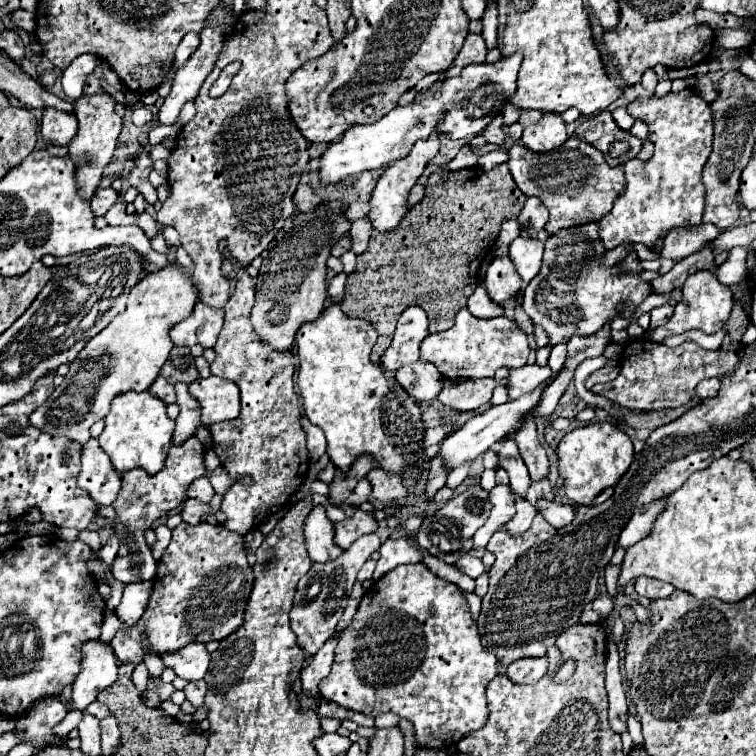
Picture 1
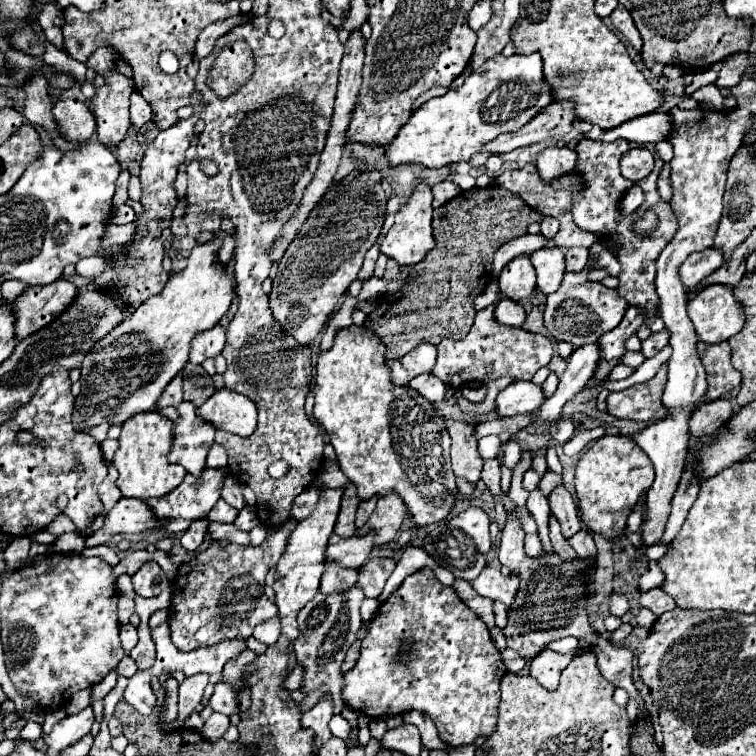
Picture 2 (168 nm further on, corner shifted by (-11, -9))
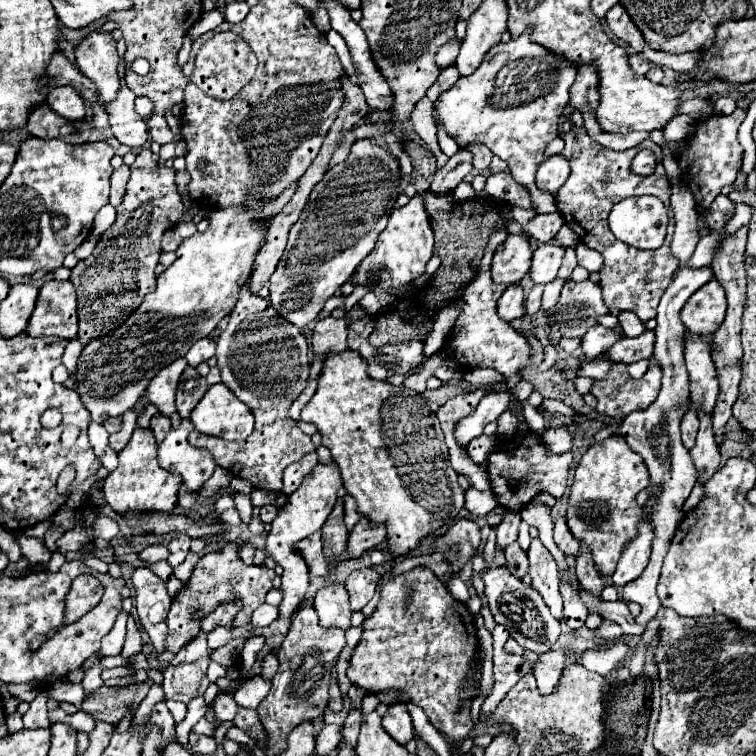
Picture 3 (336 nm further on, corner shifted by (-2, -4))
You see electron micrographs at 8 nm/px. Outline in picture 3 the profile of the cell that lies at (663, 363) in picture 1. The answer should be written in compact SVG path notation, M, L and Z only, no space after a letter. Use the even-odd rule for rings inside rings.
M650 358L648 372L640 380L632 380L626 374L624 364L612 364L604 380L596 380L592 394L598 400L596 412L622 420L634 410L646 410L660 390L662 368L656 358Z

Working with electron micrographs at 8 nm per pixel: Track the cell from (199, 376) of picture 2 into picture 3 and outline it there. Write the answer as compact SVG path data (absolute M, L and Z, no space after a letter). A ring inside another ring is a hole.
M188 366L178 382L178 392L176 392L176 410L180 416L190 416L192 408L202 400L206 394L208 384L206 380L198 374L194 366Z

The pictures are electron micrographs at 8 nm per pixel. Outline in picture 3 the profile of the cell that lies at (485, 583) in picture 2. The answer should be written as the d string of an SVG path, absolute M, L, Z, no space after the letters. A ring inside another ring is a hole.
M488 568L480 572L480 578L484 582L484 596L488 598L490 612L494 614L494 620L510 632L510 636L526 650L532 650L536 654L546 652L552 648L552 644L560 636L560 622L550 614L548 606L544 604L542 596L532 588L526 586L520 578L512 576L508 568Z

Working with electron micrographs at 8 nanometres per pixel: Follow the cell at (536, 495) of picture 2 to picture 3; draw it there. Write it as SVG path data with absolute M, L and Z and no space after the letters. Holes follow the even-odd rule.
M534 538L528 548L528 560L530 560L530 578L532 586L542 594L546 606L550 612L560 620L562 618L562 596L558 592L558 568L552 554L544 548L540 538Z

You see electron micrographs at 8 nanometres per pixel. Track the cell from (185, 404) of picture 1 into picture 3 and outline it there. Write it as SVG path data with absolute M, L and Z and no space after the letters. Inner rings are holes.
M180 418L180 424L178 428L170 428L168 436L164 438L164 442L158 446L158 462L162 468L166 468L168 472L172 474L180 474L184 484L190 488L190 490L198 490L202 488L202 484L212 476L216 464L214 464L214 458L210 456L210 452L206 448L196 448L188 442L188 434L194 430L194 426L190 424L188 418Z

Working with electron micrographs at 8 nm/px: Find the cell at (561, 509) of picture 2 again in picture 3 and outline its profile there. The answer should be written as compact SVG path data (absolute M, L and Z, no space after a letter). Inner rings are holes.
M558 518L554 522L554 542L558 544L558 548L564 552L564 554L572 554L578 552L578 540L572 536L568 524L566 524L566 518Z

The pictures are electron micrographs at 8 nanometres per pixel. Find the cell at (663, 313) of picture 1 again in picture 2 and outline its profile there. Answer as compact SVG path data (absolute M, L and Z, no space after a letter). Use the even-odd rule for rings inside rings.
M663 329L661 333L651 333L645 341L643 341L643 347L641 347L641 353L645 357L653 357L657 355L665 345L669 343L669 333Z

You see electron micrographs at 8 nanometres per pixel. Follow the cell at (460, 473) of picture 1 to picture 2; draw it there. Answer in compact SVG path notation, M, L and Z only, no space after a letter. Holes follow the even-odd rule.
M487 435L479 439L479 453L487 461L499 453L499 437L497 435Z

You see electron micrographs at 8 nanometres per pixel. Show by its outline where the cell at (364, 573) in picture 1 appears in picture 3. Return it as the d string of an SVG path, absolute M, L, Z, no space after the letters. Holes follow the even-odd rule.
M376 568L354 570L348 576L348 580L344 582L346 590L350 594L350 608L352 610L362 610L368 604L368 600L372 598L378 582L380 582L380 574L376 572Z

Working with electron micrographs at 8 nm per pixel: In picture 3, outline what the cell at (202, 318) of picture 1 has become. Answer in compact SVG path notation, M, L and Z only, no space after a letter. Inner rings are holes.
M206 336L206 338L194 342L184 358L186 358L186 362L190 366L198 366L200 362L206 362L208 358L212 358L214 352L216 352L216 340L210 338L210 336Z

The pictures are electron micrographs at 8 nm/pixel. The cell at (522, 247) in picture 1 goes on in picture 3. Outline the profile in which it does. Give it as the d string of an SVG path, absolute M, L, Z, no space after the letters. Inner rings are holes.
M542 244L534 250L532 256L532 268L530 268L530 276L534 280L534 284L548 284L556 278L556 272L562 264L562 256L564 256L564 248L558 244Z

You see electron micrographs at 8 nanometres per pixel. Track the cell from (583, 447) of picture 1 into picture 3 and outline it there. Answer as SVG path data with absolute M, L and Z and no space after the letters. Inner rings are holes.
M610 436L590 446L580 458L570 490L566 522L574 538L586 540L594 554L600 574L612 574L622 552L622 544L636 536L636 524L642 516L636 494L648 484L648 468L642 458L630 450L622 436Z

